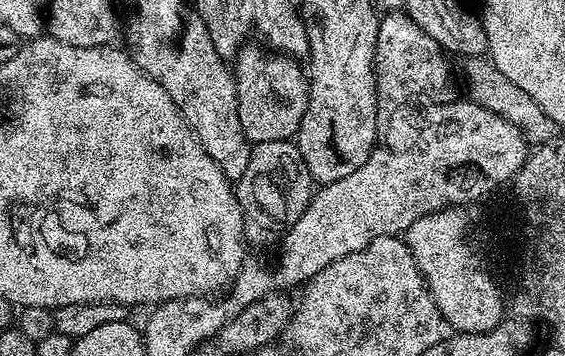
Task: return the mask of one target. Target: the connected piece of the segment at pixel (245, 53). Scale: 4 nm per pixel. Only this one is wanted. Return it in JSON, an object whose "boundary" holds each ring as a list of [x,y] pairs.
{"boundary":[[[243,45],[232,66],[238,93],[240,124],[251,143],[293,139],[304,120],[310,95],[307,71],[303,67],[301,70],[290,54],[274,48],[267,49]]]}

